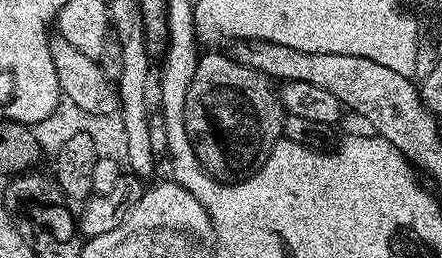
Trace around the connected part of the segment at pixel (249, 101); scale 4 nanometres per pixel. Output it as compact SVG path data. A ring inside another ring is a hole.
M211 51L200 54L197 73L193 73L193 81L189 81L189 93L185 93L185 129L189 129L189 137L201 165L215 179L220 179L223 183L240 183L242 179L248 179L251 175L261 170L267 164L267 158L271 155L271 150L276 141L283 138L283 118L285 112L279 100L279 92L276 84L267 76L249 65L241 65L230 54L222 55L219 51Z

